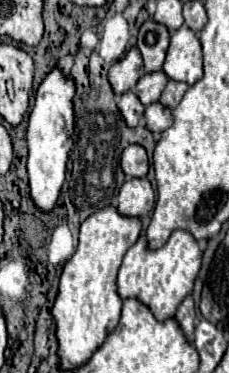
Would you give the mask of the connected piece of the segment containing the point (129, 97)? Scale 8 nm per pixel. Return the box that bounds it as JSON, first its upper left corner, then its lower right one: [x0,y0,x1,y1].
[118,92,144,128]

